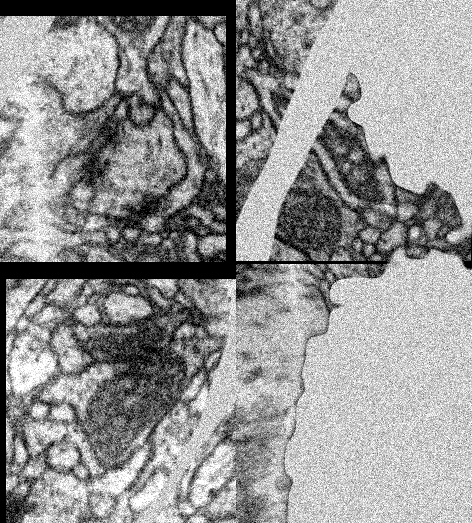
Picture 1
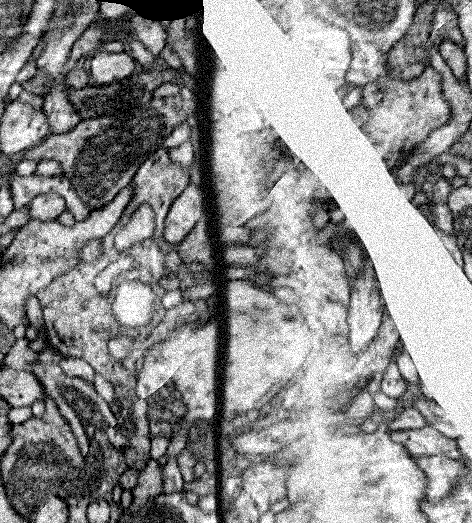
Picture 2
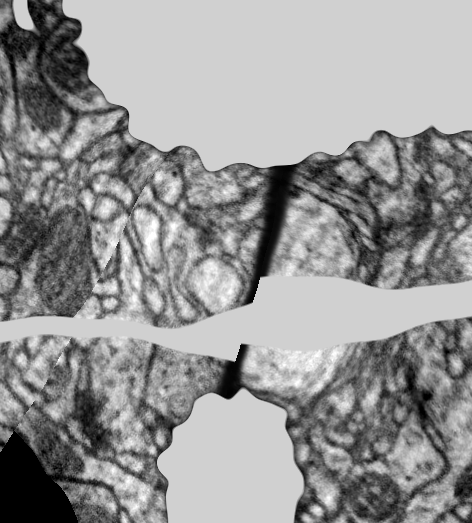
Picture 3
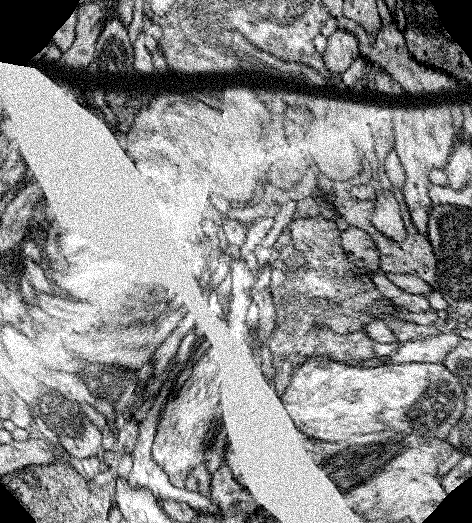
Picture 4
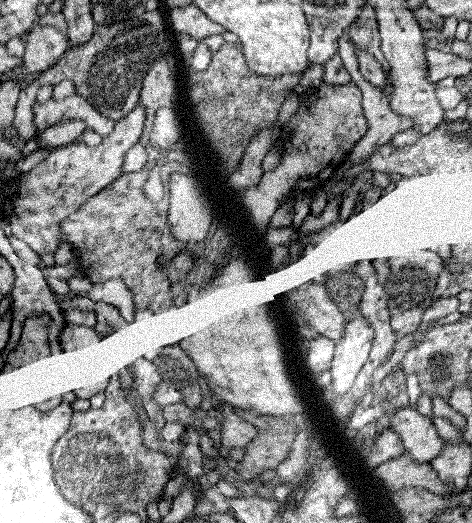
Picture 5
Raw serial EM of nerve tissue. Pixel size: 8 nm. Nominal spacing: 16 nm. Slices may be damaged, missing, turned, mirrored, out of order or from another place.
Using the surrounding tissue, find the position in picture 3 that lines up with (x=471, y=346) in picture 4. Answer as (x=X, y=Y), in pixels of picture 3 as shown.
(x=48, y=148)

